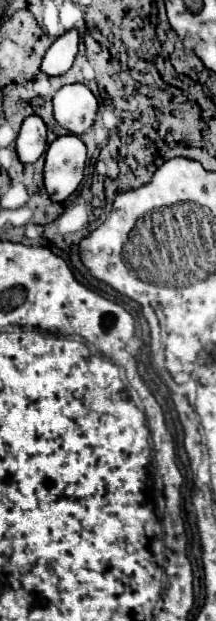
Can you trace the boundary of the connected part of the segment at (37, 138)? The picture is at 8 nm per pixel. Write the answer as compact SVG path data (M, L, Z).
M29 116L17 136L17 156L23 164L33 164L47 148L47 128L39 116Z

